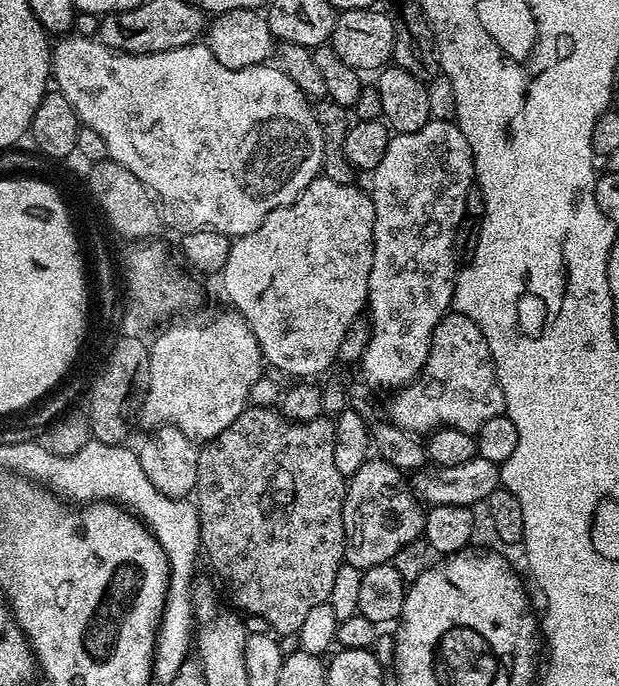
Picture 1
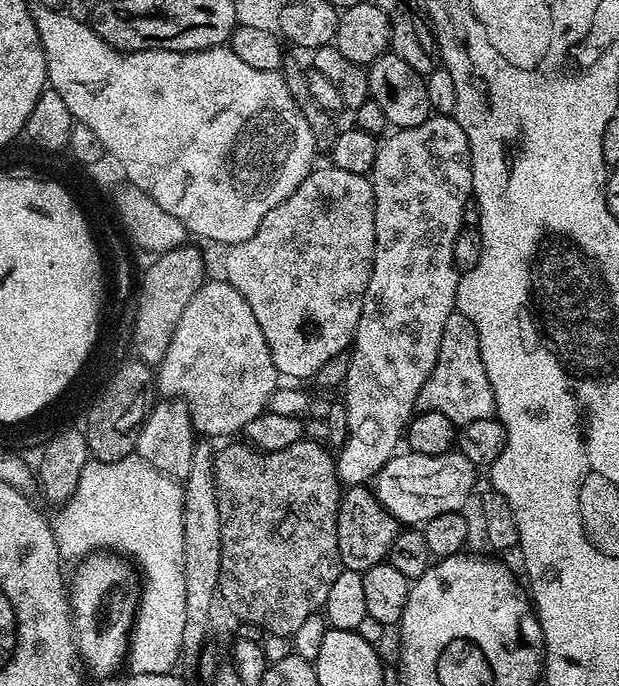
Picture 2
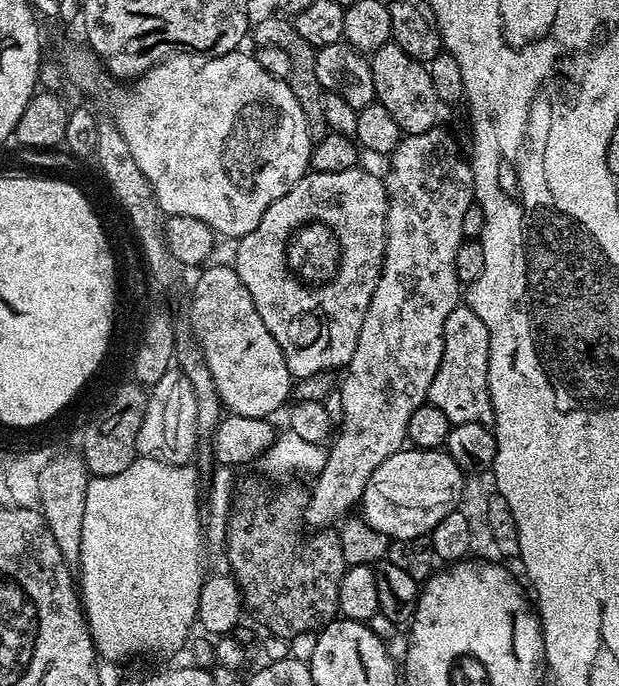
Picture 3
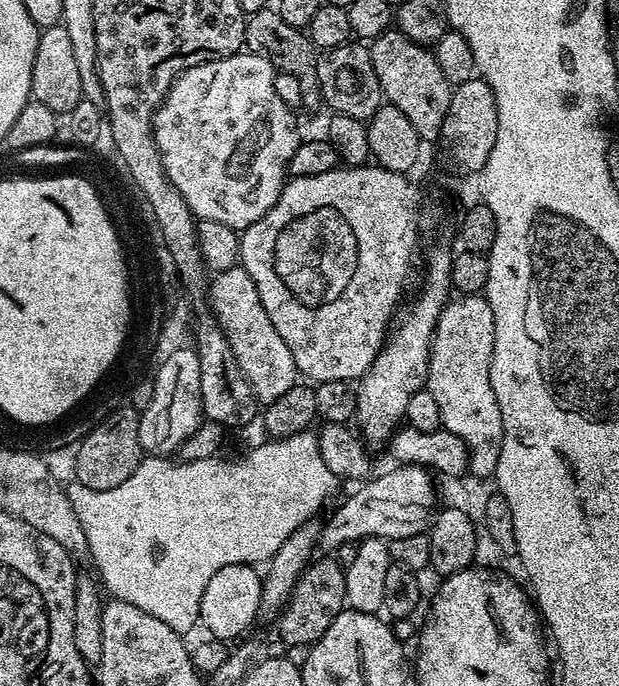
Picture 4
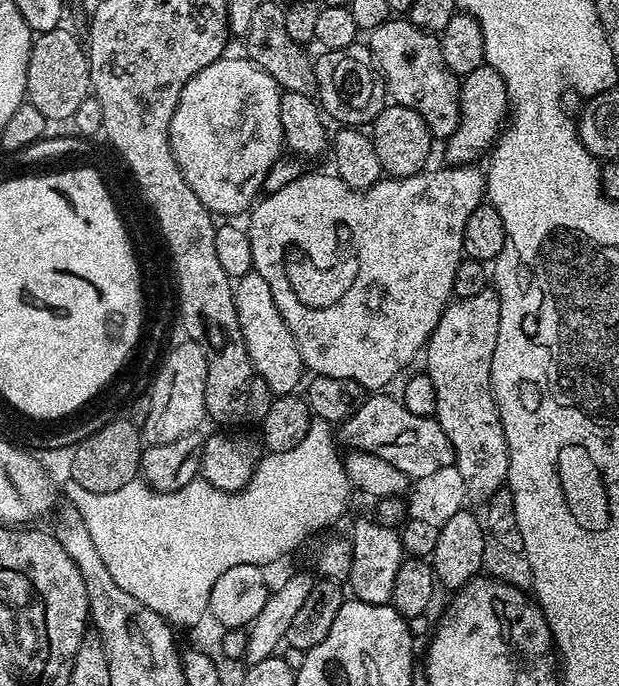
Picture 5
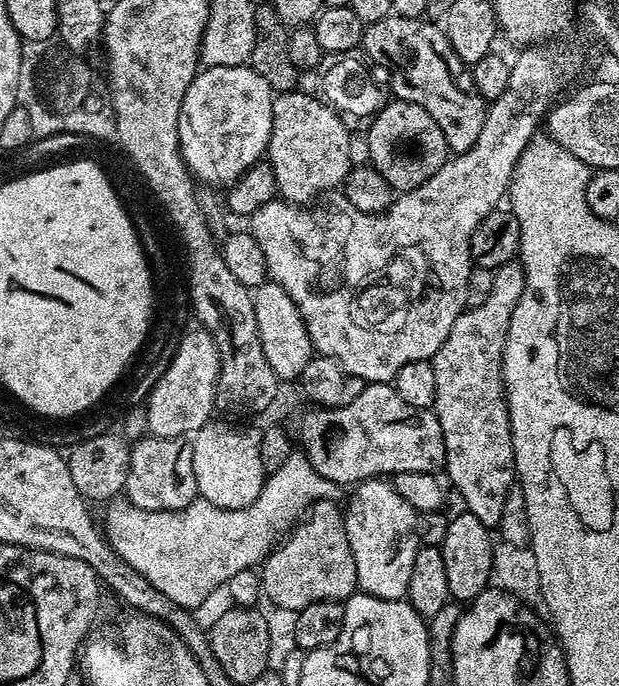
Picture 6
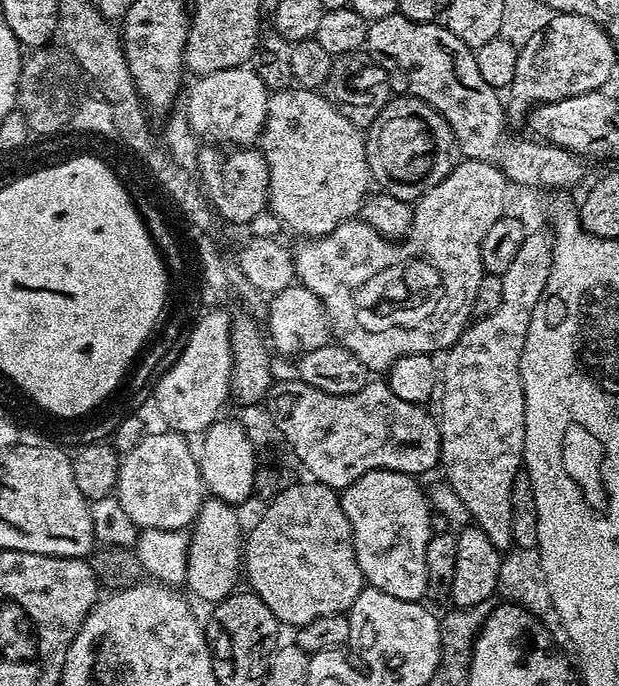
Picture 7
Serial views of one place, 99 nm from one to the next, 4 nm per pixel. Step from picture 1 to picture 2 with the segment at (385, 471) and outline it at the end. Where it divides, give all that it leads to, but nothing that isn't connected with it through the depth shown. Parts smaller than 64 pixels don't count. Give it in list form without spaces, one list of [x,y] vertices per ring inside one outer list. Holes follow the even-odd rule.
[[[352,486],[340,497],[338,510],[338,554],[347,571],[363,573],[370,566],[387,561],[390,546],[402,525],[383,507],[375,491],[368,486]]]

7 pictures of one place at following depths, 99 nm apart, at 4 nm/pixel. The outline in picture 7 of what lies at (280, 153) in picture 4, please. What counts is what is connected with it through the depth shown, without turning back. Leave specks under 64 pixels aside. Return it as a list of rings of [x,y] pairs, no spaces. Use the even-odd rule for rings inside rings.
[[[251,67],[218,70],[214,74],[199,77],[195,83],[188,92],[188,108],[186,107],[188,124],[195,137],[216,146],[252,146],[261,139],[268,117],[270,90]]]

